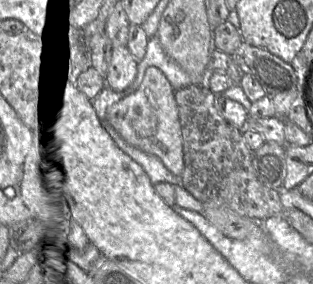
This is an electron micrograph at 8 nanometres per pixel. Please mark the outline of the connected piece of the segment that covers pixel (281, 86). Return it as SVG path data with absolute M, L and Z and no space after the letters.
M243 41L231 57L241 73L257 79L270 97L297 89L297 76L291 63L286 63L264 48Z

